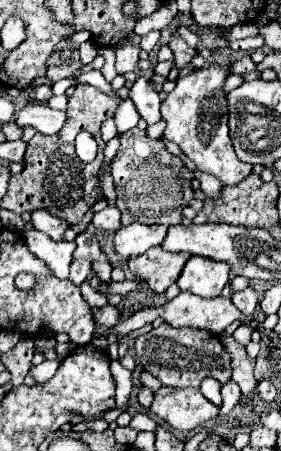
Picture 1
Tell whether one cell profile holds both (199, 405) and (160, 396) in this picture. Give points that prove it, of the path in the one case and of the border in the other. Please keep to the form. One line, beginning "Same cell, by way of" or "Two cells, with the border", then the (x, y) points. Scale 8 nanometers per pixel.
Same cell, by way of (180, 414)

